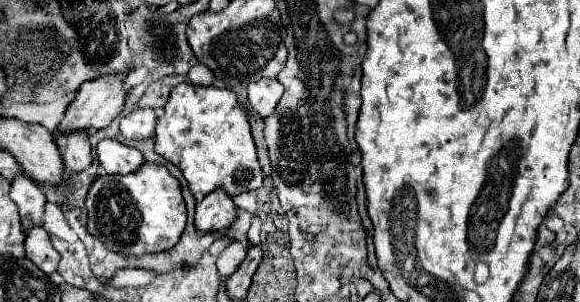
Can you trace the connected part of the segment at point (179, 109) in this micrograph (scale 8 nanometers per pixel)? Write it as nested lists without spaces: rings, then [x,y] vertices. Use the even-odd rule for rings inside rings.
[[[185,82],[171,90],[163,110],[165,114],[157,118],[155,152],[183,172],[193,194],[209,194],[217,186],[223,186],[229,196],[237,196],[241,192],[257,190],[263,184],[249,120],[241,110],[235,92]]]

